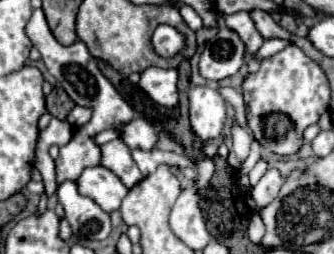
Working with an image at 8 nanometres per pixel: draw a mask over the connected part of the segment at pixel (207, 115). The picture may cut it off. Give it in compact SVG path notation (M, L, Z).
M203 85L189 89L189 119L193 133L207 141L223 133L227 121L227 105L217 89Z

